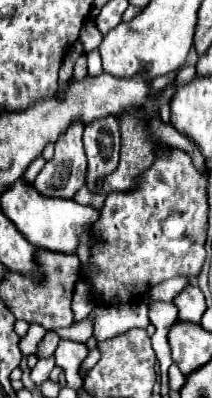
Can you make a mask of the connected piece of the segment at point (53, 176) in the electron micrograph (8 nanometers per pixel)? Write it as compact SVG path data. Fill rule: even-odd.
M74 120L70 128L60 134L54 158L46 162L46 166L34 180L38 192L44 192L44 196L72 198L82 188L88 166L82 132L84 124L80 120Z

